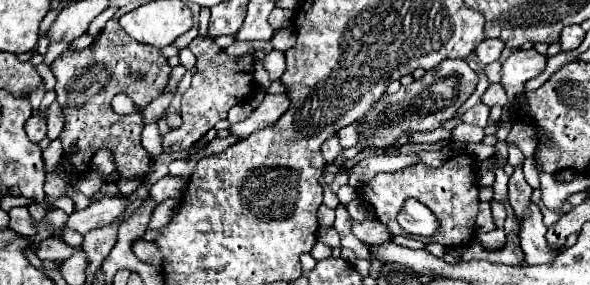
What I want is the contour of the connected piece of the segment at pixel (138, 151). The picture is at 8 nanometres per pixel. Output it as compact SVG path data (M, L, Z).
M113 18L107 22L97 40L85 50L65 50L53 64L51 70L57 78L57 102L65 114L65 130L61 132L61 142L65 150L77 148L71 152L69 160L79 176L89 172L91 156L99 148L109 148L115 156L115 168L123 178L137 178L151 172L151 158L141 146L143 118L141 112L119 116L111 108L111 100L117 94L127 94L137 108L145 108L153 98L157 98L169 80L171 66L167 58L153 46L133 40L121 24Z

